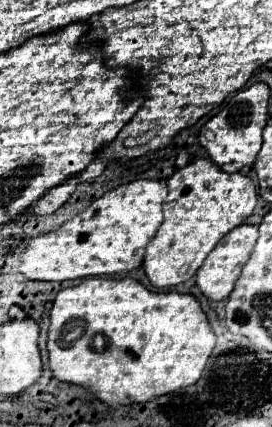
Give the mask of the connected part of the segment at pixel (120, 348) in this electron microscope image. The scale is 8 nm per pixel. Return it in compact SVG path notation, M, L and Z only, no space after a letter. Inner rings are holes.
M84 279L80 285L62 289L50 311L48 353L56 379L86 387L108 407L146 403L182 387L194 385L216 345L216 335L192 295L152 293L136 279Z

